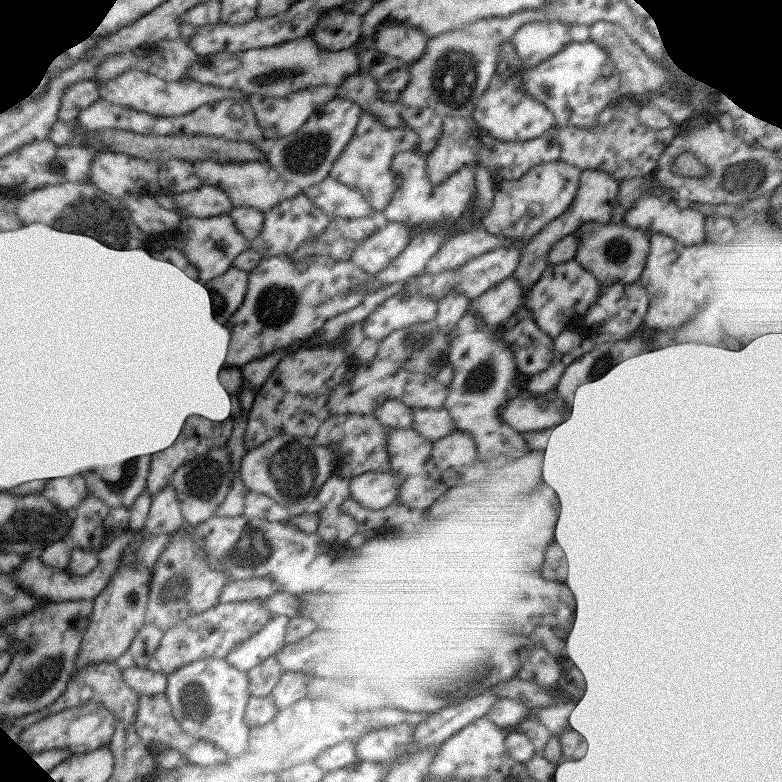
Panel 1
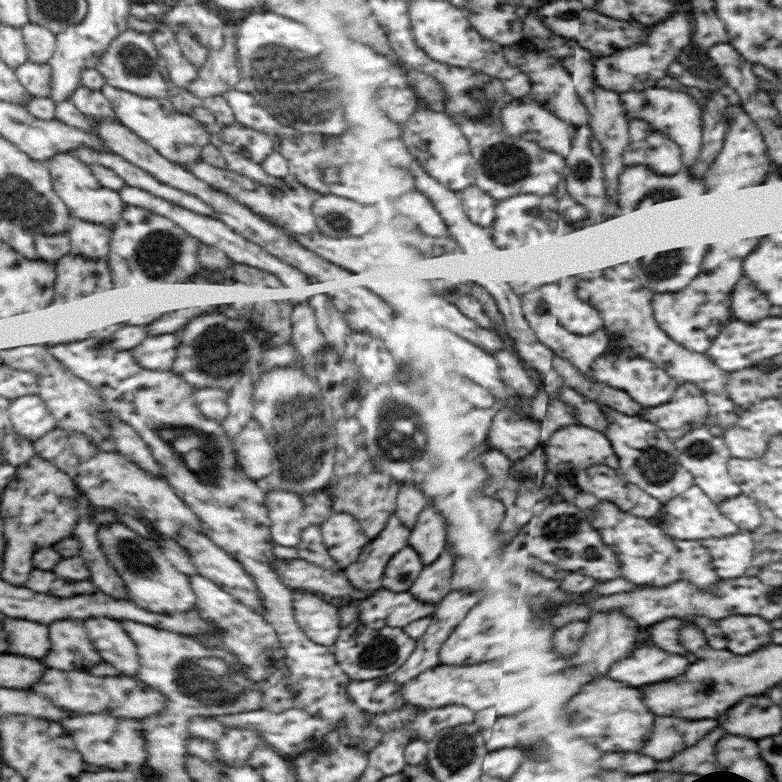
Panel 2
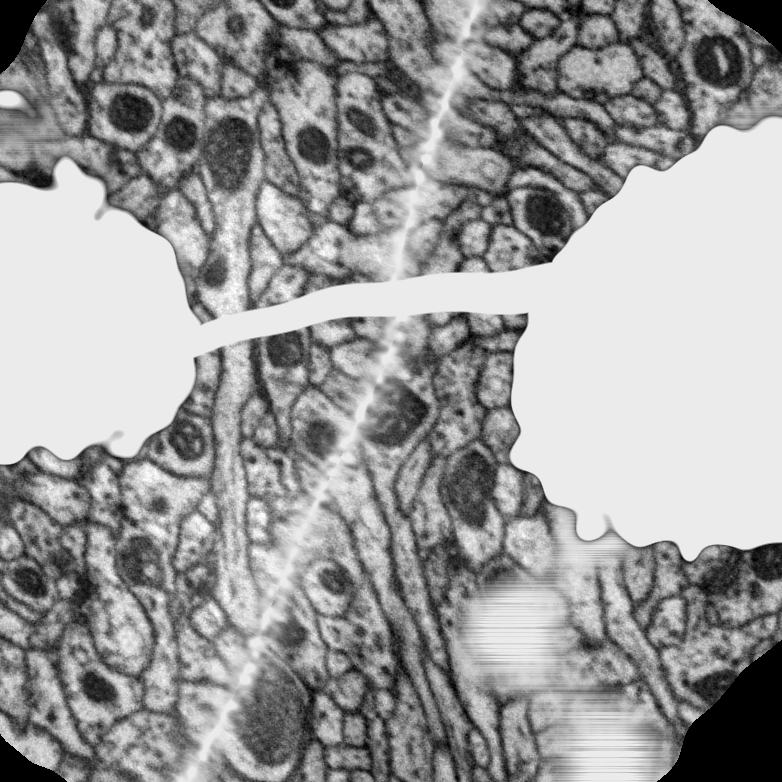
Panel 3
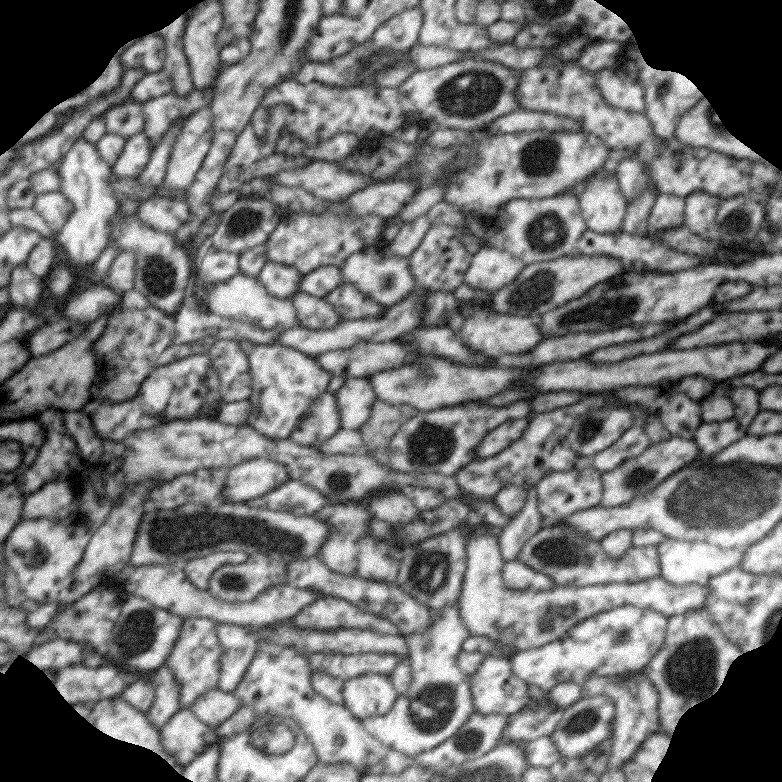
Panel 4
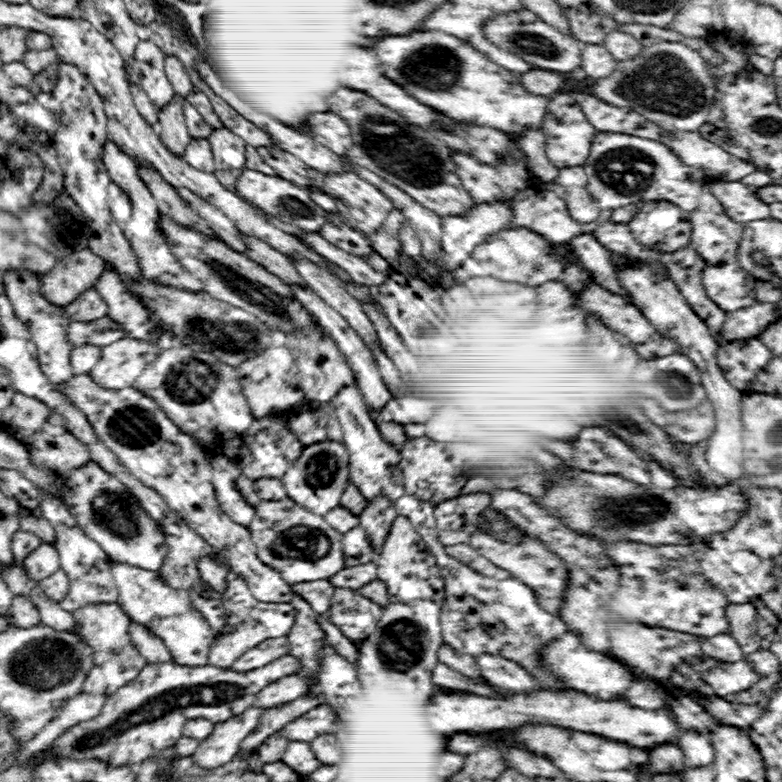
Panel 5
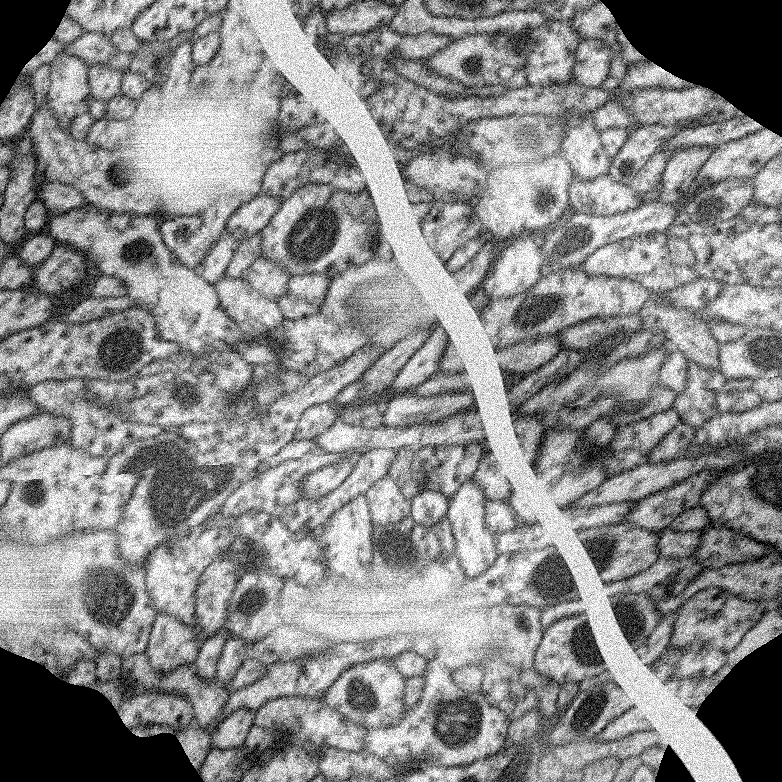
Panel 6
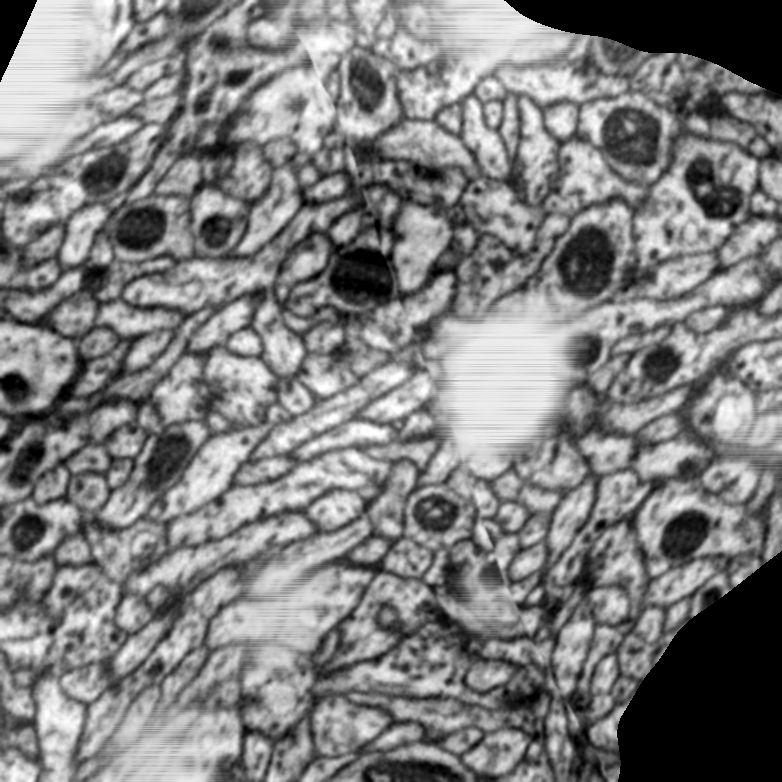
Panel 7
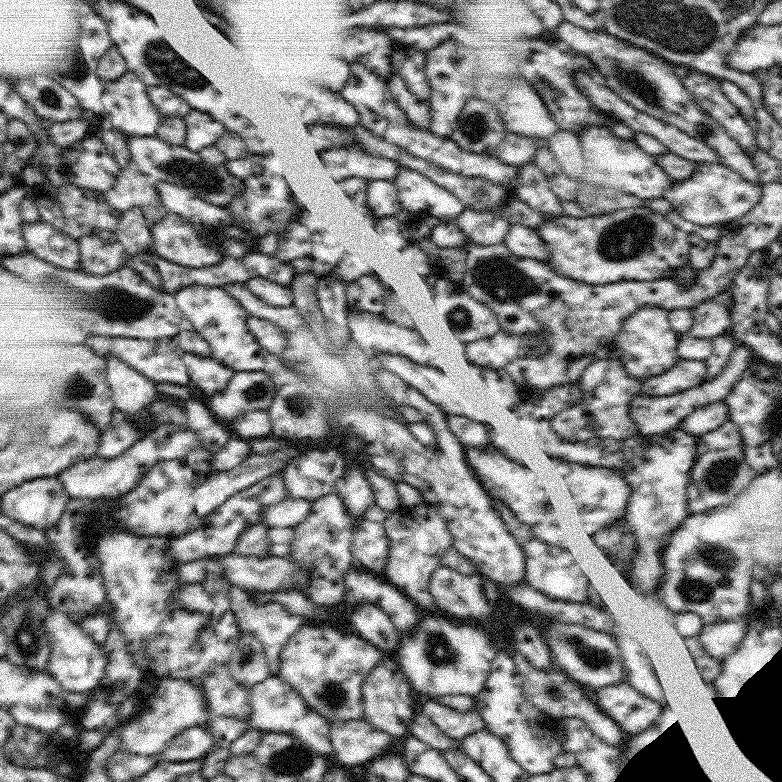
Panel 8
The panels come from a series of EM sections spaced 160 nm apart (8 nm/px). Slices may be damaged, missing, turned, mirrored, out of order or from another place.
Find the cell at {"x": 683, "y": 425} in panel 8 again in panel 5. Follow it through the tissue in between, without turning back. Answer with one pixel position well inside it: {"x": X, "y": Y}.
{"x": 772, "y": 427}

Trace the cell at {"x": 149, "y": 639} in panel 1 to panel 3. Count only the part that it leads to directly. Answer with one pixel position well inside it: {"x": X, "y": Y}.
{"x": 666, "y": 629}

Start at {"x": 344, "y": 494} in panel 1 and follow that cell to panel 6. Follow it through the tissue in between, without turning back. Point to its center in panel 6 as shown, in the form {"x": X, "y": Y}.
{"x": 448, "y": 225}

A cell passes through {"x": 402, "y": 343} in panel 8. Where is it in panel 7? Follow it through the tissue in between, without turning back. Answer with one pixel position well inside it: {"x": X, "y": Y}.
{"x": 434, "y": 300}

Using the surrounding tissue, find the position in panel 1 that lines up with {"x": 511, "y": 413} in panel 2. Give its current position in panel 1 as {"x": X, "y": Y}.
{"x": 463, "y": 304}

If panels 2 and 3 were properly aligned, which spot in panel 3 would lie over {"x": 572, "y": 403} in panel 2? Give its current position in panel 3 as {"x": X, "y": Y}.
{"x": 254, "y": 255}

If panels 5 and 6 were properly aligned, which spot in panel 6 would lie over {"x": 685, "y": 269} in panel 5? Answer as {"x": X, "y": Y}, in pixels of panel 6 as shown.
{"x": 318, "y": 692}

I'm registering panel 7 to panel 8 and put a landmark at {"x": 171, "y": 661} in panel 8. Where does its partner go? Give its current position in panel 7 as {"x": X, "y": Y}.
{"x": 538, "y": 689}

